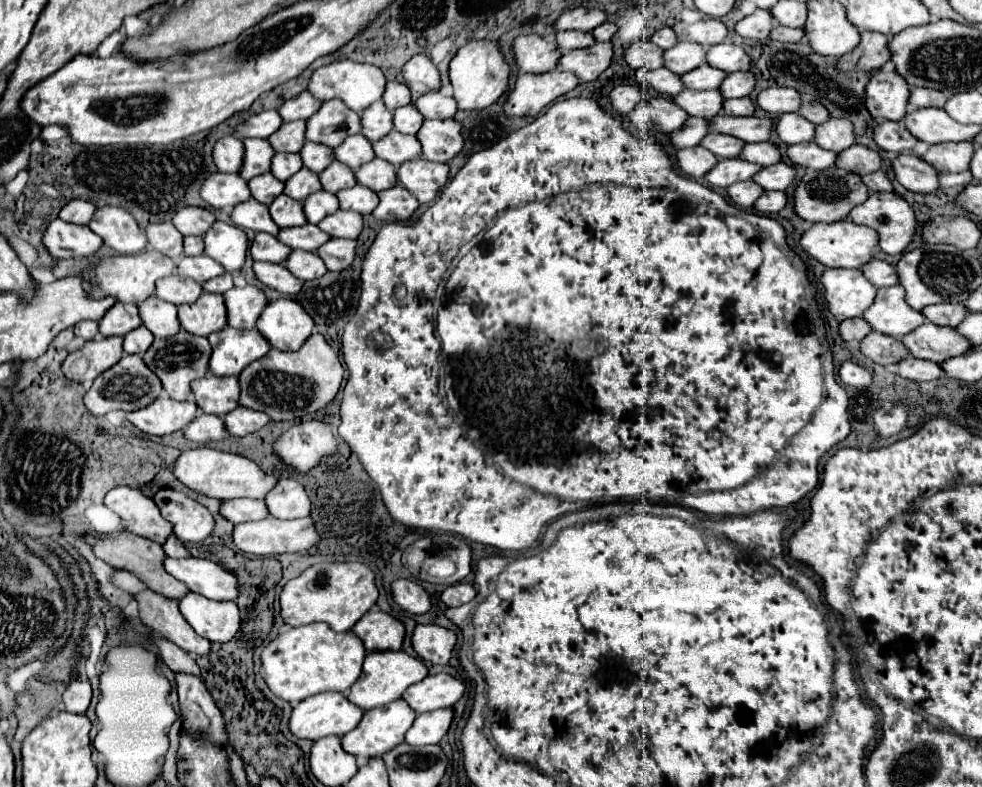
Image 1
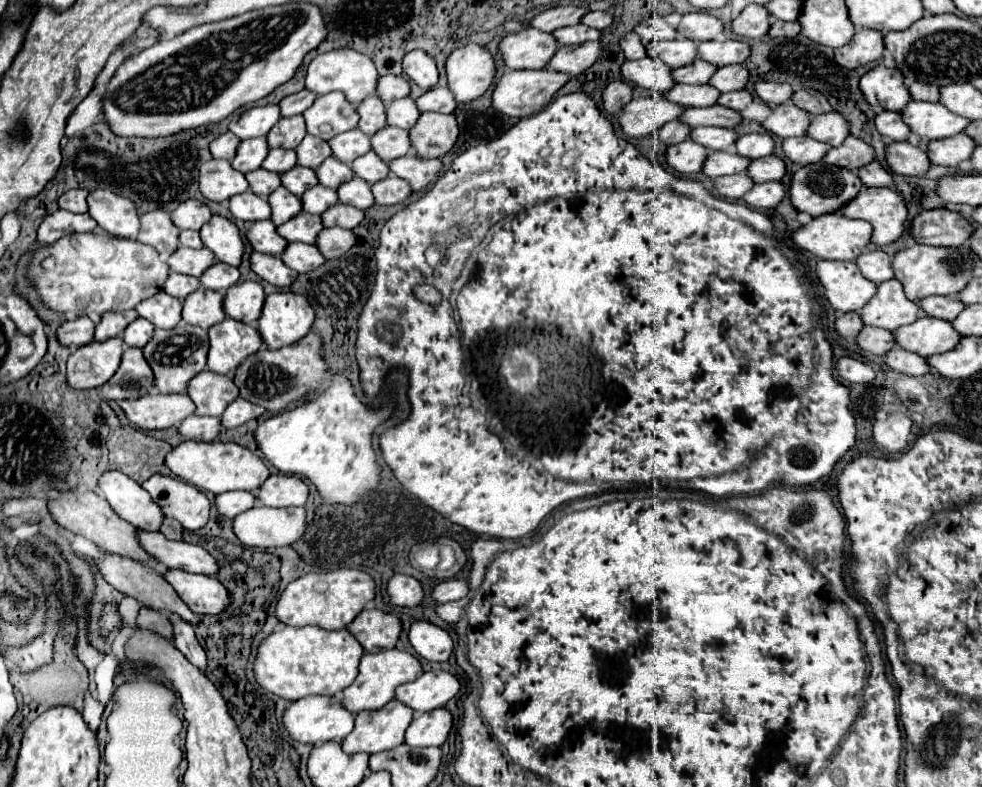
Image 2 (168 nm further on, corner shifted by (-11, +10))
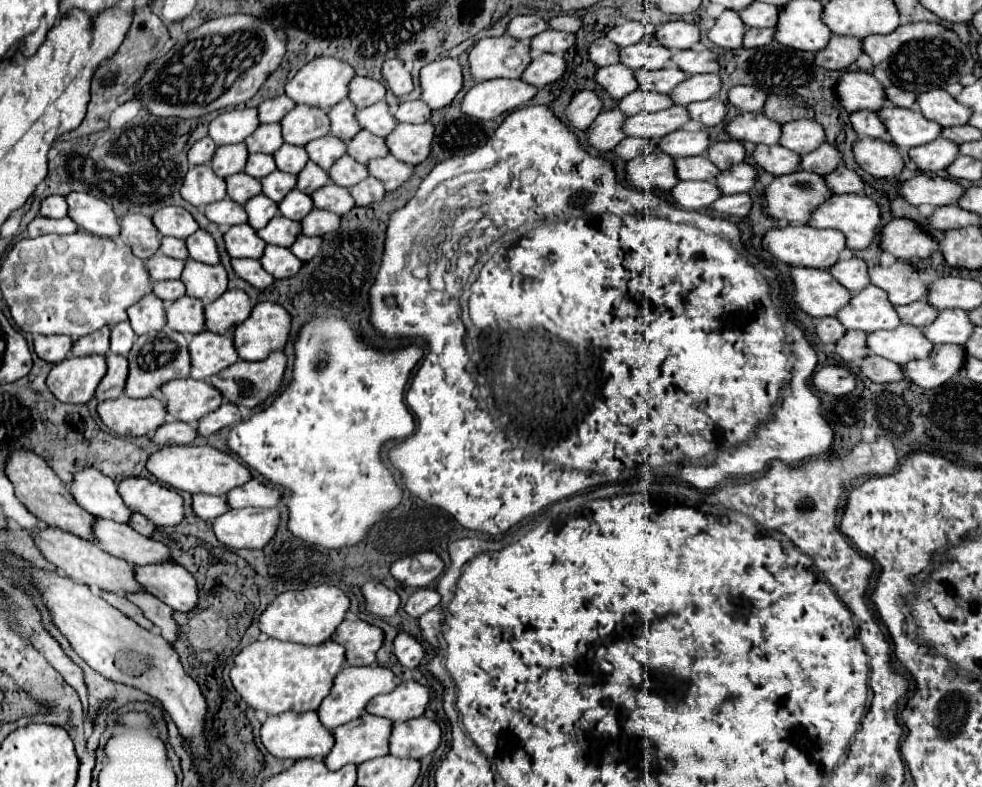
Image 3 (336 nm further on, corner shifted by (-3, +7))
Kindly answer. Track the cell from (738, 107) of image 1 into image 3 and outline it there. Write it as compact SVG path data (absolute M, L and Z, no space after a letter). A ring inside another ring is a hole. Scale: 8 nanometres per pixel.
M709 98L705 102L693 102L687 106L687 112L691 120L697 120L703 126L717 126L723 122L727 114L727 104L723 104L719 98Z

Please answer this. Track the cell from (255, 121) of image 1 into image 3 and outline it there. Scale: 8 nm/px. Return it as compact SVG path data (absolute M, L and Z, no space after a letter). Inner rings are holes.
M235 108L219 114L209 124L209 136L217 146L243 142L259 126L257 108Z

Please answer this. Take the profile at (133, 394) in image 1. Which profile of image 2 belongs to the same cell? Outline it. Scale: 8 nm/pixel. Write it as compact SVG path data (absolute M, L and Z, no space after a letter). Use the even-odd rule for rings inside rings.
M125 349L123 359L115 375L101 385L101 393L105 401L123 401L123 399L139 399L153 391L155 375L149 363L143 357L143 349Z

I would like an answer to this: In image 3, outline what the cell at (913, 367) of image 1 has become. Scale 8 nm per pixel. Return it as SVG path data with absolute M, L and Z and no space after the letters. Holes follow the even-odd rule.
M867 356L861 362L861 374L865 374L871 382L887 384L901 380L901 366L893 364L891 360L881 360L879 356Z

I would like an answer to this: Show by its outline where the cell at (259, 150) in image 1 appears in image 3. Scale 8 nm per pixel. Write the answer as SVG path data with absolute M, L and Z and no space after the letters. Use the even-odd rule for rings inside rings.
M243 142L241 144L231 144L231 146L219 146L213 154L211 168L221 178L243 172L247 156L249 156L249 152L245 150Z

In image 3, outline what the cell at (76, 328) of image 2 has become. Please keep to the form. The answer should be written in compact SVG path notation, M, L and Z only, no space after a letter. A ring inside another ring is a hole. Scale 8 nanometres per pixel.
M35 336L33 338L35 354L49 364L57 364L65 360L71 352L71 346L73 342L69 340L69 336Z

